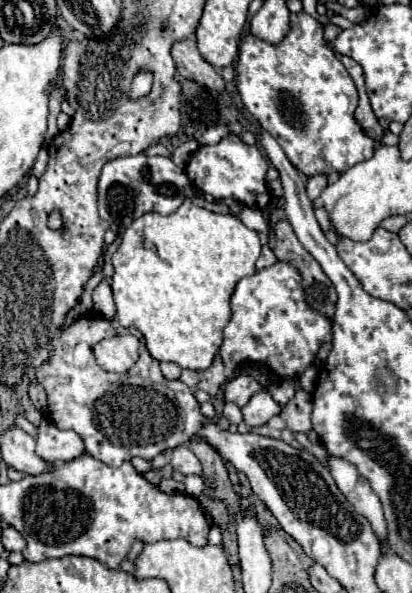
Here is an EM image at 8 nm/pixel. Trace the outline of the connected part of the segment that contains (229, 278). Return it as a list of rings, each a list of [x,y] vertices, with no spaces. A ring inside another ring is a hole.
[[[192,185],[185,188],[181,207],[171,215],[145,213],[125,229],[113,255],[115,273],[111,279],[111,289],[117,305],[117,321],[123,327],[135,327],[143,333],[153,359],[171,361],[183,369],[203,371],[209,369],[221,347],[223,327],[231,317],[229,297],[237,281],[255,273],[261,243],[257,231],[247,229],[235,215],[213,213],[197,207],[191,199],[195,195],[193,188]]]

